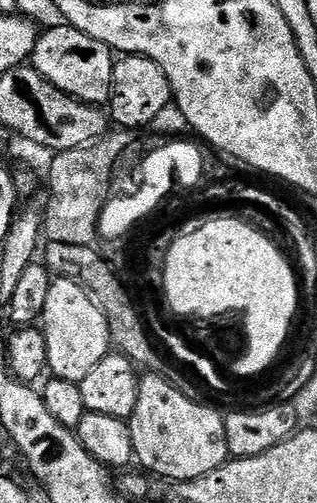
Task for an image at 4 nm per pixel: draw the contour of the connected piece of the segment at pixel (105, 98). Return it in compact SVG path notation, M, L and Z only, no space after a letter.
M61 24L51 30L43 29L34 45L32 65L60 92L72 96L81 102L88 102L92 106L101 107L110 101L112 88L112 72L116 61L110 47L100 40L80 32L75 26Z

